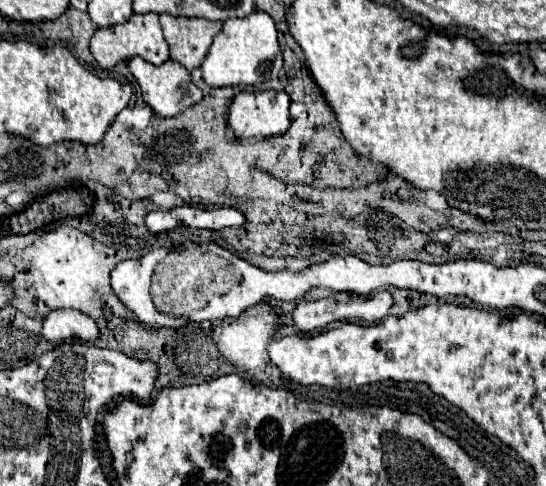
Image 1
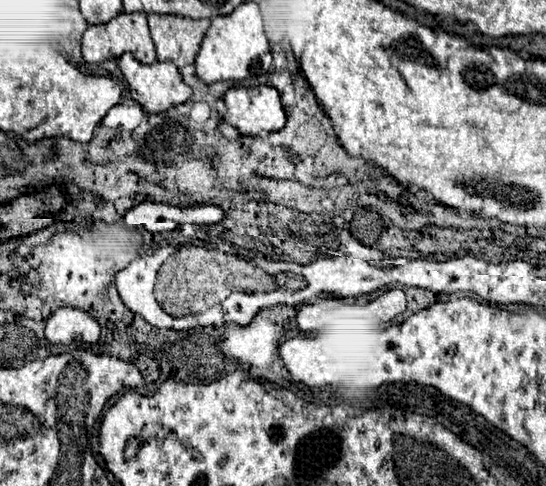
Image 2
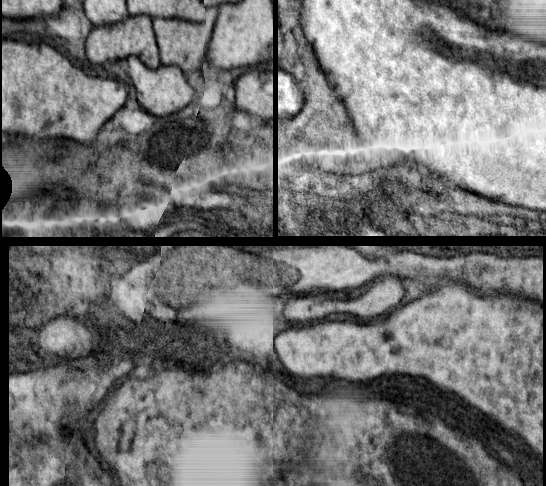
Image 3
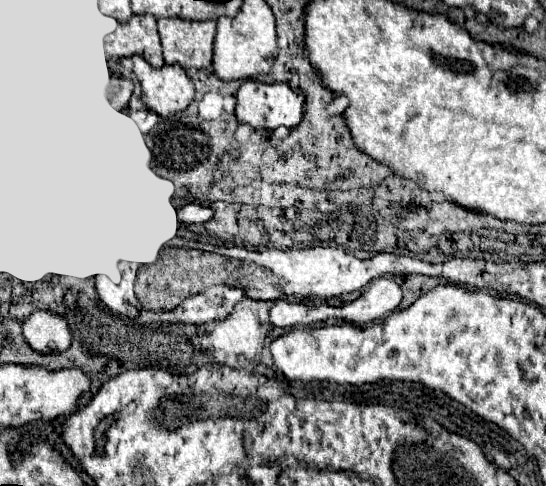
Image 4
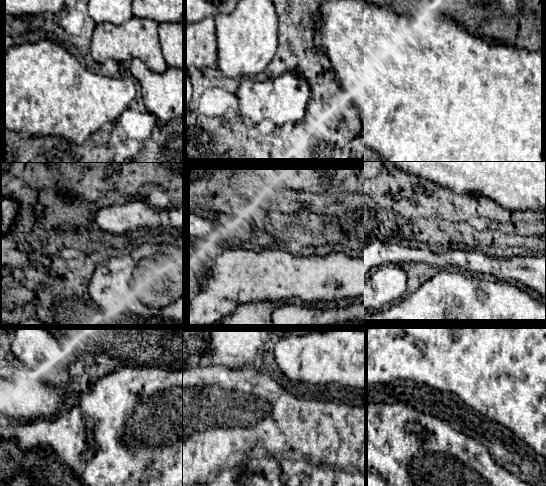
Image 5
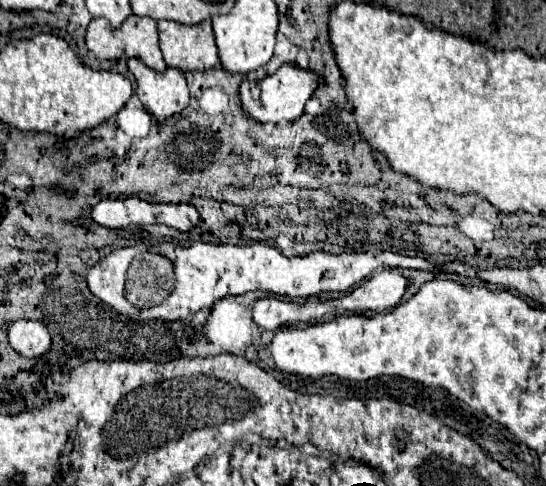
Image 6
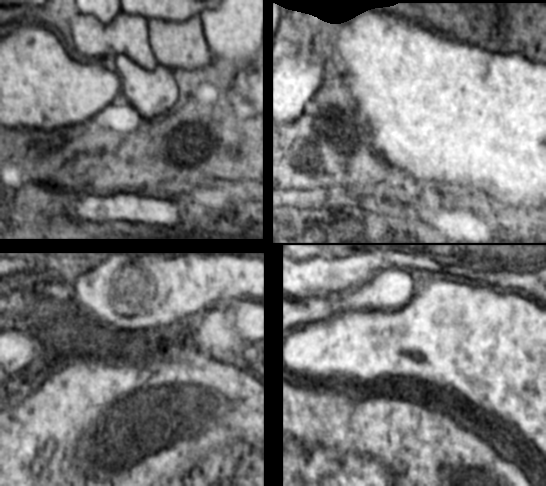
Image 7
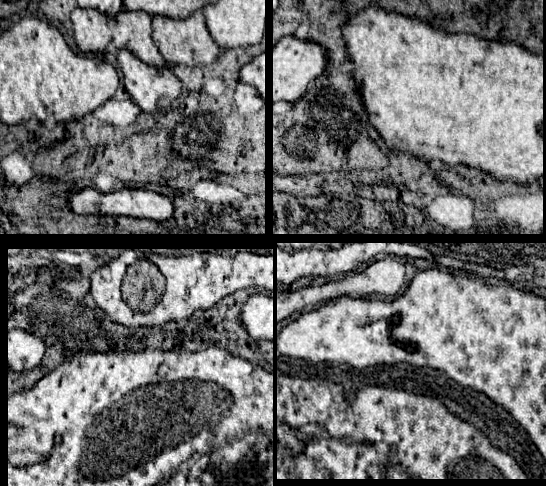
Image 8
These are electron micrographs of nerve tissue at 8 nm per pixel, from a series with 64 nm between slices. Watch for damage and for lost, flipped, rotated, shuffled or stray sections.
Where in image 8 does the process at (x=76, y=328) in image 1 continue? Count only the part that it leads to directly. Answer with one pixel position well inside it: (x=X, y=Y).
(x=23, y=351)

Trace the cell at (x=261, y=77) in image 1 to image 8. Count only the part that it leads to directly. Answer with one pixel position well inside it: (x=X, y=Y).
(x=239, y=20)

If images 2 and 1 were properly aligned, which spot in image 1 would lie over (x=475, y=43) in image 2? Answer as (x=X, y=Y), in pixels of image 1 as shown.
(x=485, y=44)

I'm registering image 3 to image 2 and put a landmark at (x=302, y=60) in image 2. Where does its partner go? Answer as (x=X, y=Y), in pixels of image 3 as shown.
(x=315, y=47)

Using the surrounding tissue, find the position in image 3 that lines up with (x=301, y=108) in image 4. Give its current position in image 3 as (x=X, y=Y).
(x=304, y=94)

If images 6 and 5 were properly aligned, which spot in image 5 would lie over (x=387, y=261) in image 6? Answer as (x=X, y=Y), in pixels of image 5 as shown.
(x=389, y=252)

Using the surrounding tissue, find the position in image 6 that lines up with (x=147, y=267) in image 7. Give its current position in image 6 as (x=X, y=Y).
(x=156, y=258)

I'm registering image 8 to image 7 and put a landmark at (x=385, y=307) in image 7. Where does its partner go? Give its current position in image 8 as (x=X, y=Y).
(x=380, y=298)

